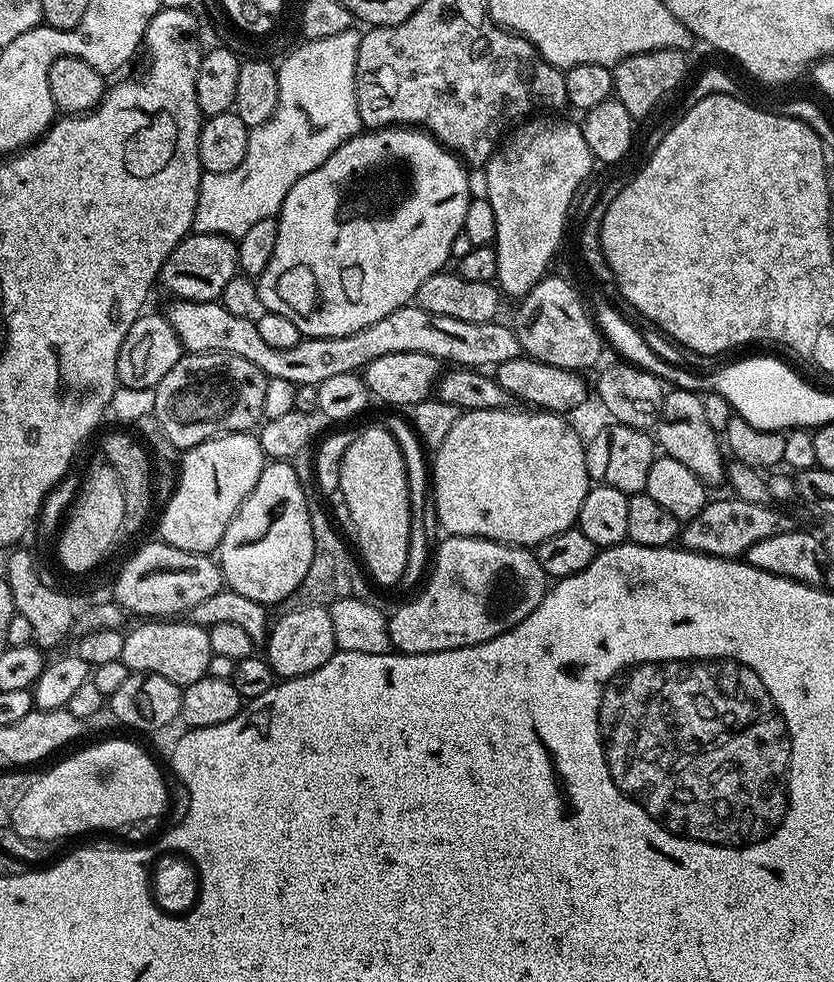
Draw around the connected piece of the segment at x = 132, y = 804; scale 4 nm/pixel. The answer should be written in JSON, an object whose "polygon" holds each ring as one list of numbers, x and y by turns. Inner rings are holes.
{"polygon":[[104,740,101,744,92,744,89,748,84,748,81,752,76,752,73,756,68,756,65,760,57,762,53,768,48,768,37,780,33,779,29,783,28,789,18,798,18,806,14,806,11,829,17,832,22,838,27,840,64,840,67,836,76,836,79,832,96,832,99,828,120,828,123,824,136,824,139,820,152,820,155,816,160,816,164,812,164,807,168,804,168,788,164,785,164,776,160,773,160,768,139,748,136,744,131,744,128,740]]}

